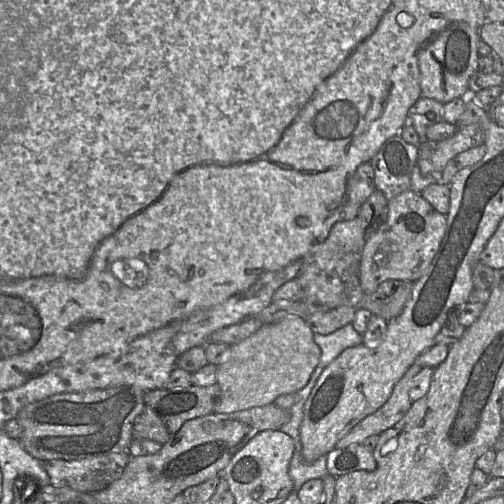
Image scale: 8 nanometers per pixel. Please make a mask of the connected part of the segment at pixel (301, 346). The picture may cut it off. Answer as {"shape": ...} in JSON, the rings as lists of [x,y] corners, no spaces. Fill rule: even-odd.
{"shape":[[[287,317],[277,323],[264,324],[244,340],[231,345],[227,358],[218,366],[216,383],[220,395],[214,405],[215,413],[232,413],[275,402],[278,396],[295,394],[309,381],[319,363],[321,350],[314,341],[314,333],[301,317]]]}

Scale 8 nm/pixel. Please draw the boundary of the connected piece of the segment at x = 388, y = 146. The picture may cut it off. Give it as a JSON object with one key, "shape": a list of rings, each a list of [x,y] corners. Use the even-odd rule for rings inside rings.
{"shape":[[[394,135],[386,140],[369,161],[374,170],[375,189],[382,192],[388,201],[410,190],[411,174],[417,163],[417,157],[418,147],[407,143],[400,135]]]}

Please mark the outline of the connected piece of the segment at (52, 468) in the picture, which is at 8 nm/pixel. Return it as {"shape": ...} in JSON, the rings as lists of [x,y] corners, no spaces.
{"shape":[[[128,451],[83,460],[43,462],[51,485],[96,493],[119,479],[131,459]]]}

